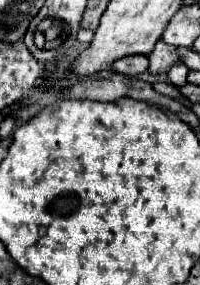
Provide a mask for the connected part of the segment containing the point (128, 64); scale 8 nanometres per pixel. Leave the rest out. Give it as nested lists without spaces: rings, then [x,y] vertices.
[[[135,55],[135,57],[123,57],[113,63],[113,71],[123,73],[123,75],[139,75],[147,69],[147,57],[145,55]]]

